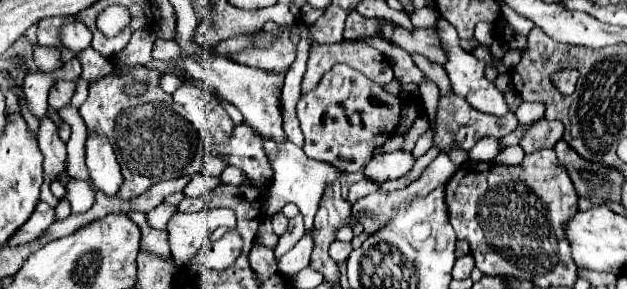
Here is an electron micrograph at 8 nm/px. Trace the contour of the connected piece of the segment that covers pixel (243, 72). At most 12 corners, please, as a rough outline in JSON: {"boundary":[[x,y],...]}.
{"boundary":[[206,56],[182,62],[190,78],[242,112],[276,144],[282,72]]}

